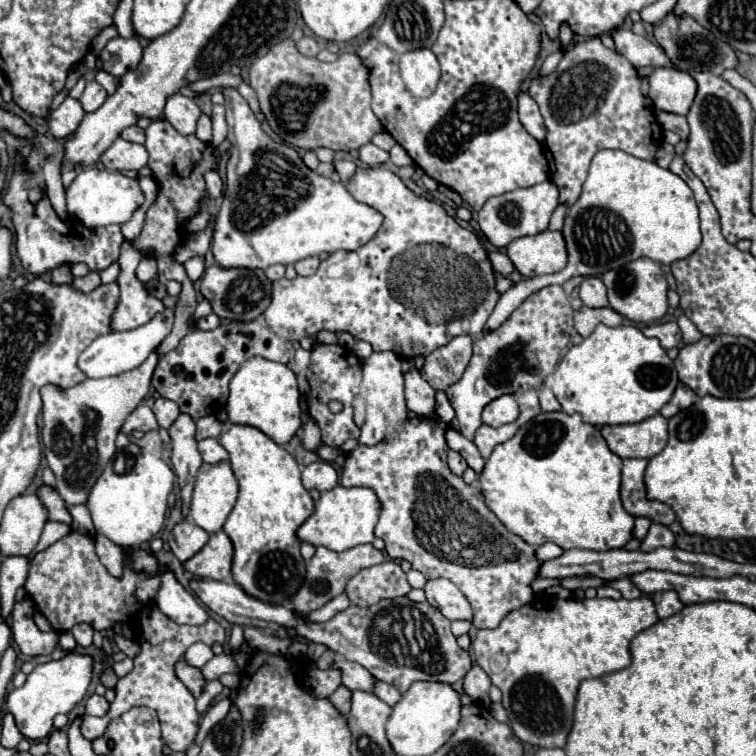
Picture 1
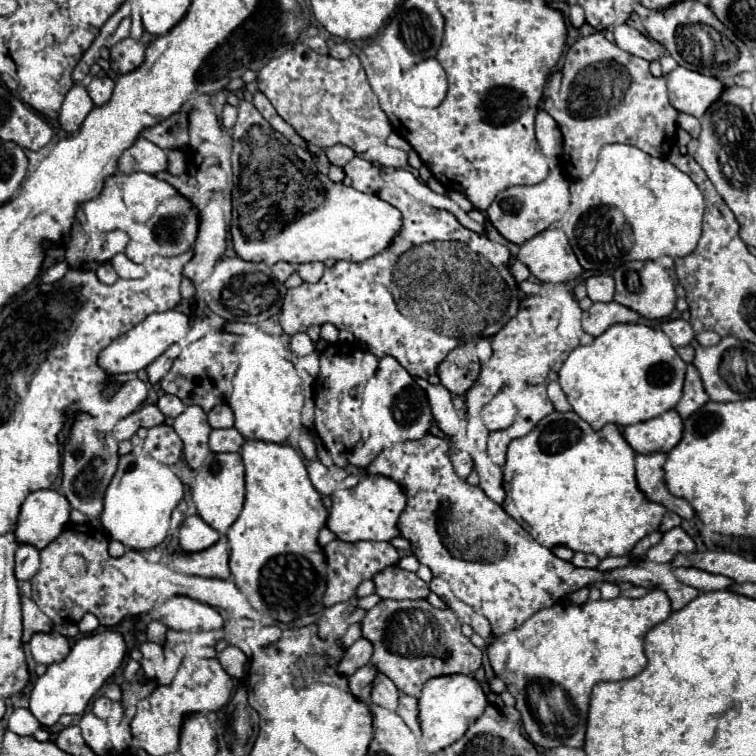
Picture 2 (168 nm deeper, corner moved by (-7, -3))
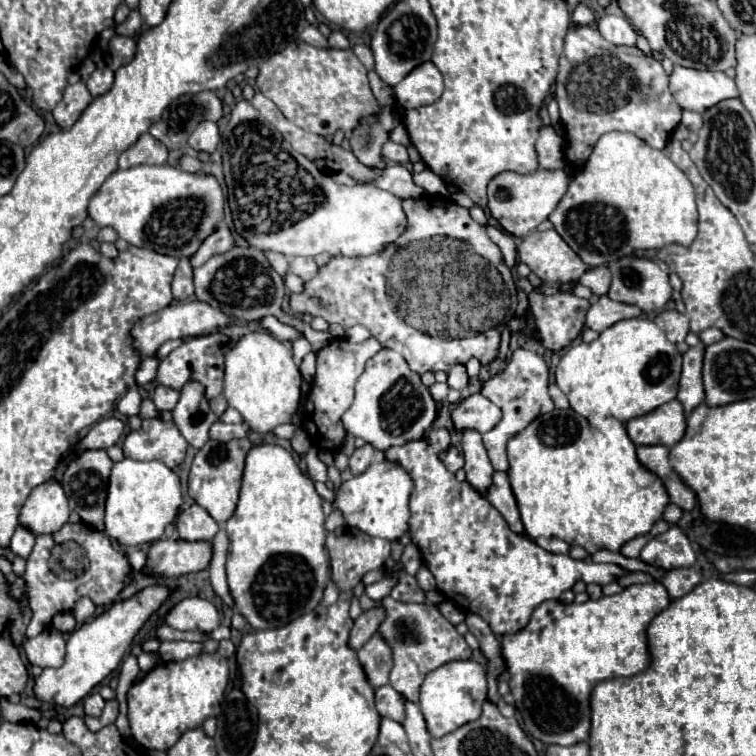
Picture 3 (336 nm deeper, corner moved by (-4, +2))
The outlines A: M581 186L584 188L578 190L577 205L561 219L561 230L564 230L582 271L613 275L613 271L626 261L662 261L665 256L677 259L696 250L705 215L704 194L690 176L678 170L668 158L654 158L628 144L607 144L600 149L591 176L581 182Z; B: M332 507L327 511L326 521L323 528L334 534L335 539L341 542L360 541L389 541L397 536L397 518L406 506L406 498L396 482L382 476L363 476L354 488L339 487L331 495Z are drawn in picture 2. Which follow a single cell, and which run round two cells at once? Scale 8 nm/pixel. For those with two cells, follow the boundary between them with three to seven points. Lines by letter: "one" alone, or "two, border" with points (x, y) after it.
A: one
B: one

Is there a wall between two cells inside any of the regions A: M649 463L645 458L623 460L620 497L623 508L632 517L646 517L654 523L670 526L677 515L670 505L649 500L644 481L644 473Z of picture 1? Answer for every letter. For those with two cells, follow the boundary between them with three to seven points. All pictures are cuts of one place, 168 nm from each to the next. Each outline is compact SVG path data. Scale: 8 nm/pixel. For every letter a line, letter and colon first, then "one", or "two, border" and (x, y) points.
A: one

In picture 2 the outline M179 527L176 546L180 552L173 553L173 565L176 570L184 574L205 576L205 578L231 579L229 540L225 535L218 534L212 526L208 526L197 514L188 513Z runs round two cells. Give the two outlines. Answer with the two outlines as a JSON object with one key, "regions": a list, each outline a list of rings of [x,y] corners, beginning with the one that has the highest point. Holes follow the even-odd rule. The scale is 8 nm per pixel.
{"regions":[[[[188,513],[179,527],[175,537],[178,536],[176,546],[185,553],[196,553],[207,550],[221,537],[212,526],[208,526],[197,514]]],[[[225,535],[207,550],[196,553],[172,552],[173,565],[184,574],[205,578],[231,579],[229,540]]]]}

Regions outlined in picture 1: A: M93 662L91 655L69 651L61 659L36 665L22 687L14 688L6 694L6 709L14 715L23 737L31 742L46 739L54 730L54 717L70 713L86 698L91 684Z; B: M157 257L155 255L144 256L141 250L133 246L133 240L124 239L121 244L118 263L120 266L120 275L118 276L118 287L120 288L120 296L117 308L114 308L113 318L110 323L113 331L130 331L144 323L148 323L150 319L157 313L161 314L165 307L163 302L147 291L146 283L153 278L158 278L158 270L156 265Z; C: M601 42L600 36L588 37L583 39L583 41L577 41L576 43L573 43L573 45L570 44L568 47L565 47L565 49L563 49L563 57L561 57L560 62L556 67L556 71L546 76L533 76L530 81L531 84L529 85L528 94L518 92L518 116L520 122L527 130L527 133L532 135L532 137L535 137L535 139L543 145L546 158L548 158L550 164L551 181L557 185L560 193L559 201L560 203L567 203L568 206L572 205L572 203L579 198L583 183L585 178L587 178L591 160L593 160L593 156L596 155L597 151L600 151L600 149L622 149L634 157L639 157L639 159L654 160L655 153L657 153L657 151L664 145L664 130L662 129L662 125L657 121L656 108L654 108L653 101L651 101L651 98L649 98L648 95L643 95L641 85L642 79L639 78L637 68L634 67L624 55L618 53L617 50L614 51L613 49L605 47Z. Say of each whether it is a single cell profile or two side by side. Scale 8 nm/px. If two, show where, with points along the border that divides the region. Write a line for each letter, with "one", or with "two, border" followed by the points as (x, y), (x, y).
A: one
B: two, border (144, 256), (138, 262), (134, 274), (145, 284)
C: two, border (527, 94), (537, 105), (544, 122), (545, 136), (543, 144)

